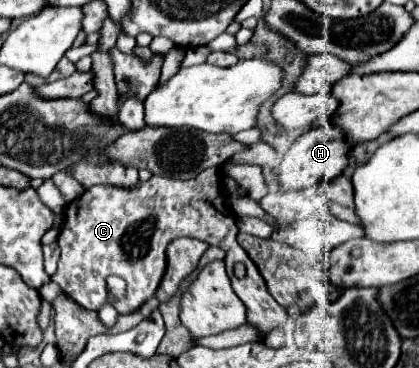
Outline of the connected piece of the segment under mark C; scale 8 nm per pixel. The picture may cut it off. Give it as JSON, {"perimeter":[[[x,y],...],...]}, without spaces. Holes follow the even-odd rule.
{"perimeter":[[[204,169],[198,177],[188,181],[154,175],[150,181],[140,185],[140,191],[92,187],[74,203],[70,203],[66,209],[66,229],[60,229],[58,235],[60,261],[50,279],[84,309],[98,311],[102,305],[106,305],[104,279],[108,275],[118,275],[126,281],[126,295],[118,301],[112,301],[112,305],[118,315],[136,311],[148,297],[154,295],[160,283],[166,267],[166,245],[176,237],[196,237],[226,251],[226,271],[232,281],[232,289],[248,309],[246,323],[258,329],[260,341],[272,329],[278,329],[286,323],[286,309],[268,293],[260,271],[256,271],[252,259],[248,259],[248,253],[236,241],[236,217],[228,207],[220,169]],[[238,261],[246,265],[248,273],[244,279],[236,279],[234,275],[234,263]]]}

